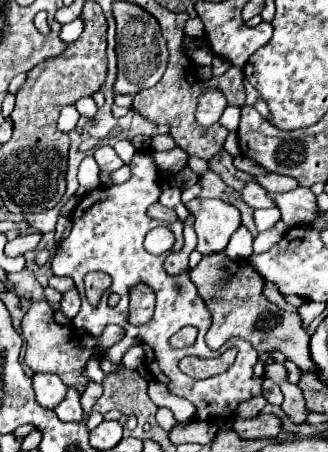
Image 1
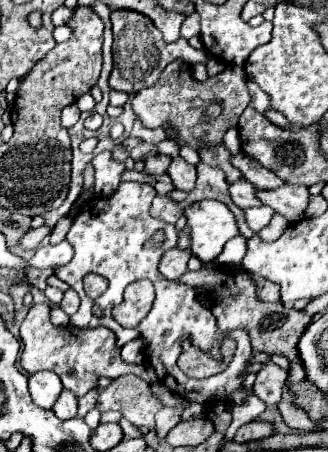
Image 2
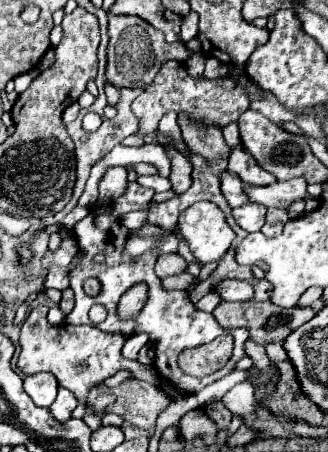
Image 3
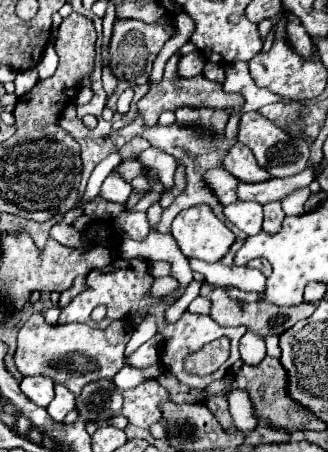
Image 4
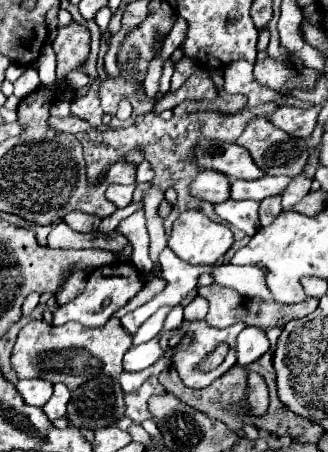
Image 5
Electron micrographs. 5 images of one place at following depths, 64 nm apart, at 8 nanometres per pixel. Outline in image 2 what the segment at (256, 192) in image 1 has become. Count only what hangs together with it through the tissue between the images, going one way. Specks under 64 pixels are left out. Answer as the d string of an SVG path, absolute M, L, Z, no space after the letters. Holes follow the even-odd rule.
M238 180L238 182L230 184L230 196L232 196L234 204L238 204L240 208L264 206L264 204L260 204L260 200L256 200L256 186L248 184L248 180Z

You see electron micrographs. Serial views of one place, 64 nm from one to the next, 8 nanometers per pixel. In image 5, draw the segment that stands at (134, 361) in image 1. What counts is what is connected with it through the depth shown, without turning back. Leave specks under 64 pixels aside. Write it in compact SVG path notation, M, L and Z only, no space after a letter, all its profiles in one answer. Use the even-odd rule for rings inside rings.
M164 306L164 308L160 308L156 314L152 314L140 328L138 328L138 332L134 334L134 338L132 338L132 346L138 346L138 344L142 344L142 342L148 342L150 338L154 338L160 330L162 330L162 324L164 324L164 318L166 318L166 314L168 314L168 306Z

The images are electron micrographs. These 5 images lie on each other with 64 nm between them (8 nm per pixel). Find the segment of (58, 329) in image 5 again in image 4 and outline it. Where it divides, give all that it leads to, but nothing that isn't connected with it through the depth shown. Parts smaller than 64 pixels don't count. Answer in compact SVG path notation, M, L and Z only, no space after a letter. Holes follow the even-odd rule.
M34 312L26 324L20 328L18 332L18 350L14 356L16 368L22 372L22 376L50 376L56 384L64 384L72 394L80 396L82 388L90 382L96 380L112 380L112 376L126 366L126 358L124 358L124 348L128 344L132 336L132 328L128 324L122 322L114 322L112 326L108 326L108 330L98 330L92 326L84 326L84 324L58 324L58 326L50 326L44 322L44 314L42 312Z

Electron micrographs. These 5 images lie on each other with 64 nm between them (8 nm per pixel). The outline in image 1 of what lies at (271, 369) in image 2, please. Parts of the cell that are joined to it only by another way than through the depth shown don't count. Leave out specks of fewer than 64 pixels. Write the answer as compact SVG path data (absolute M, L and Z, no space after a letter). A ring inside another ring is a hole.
M266 380L266 382L264 382L262 396L264 396L270 404L282 404L282 392L280 392L280 386L274 384L272 380Z

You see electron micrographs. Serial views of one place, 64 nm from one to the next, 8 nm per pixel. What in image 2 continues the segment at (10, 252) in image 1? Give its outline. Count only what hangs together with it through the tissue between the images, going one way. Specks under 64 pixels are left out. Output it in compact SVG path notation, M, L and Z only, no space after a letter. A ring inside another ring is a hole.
M44 225L28 231L20 240L20 246L26 250L35 250L52 228Z

